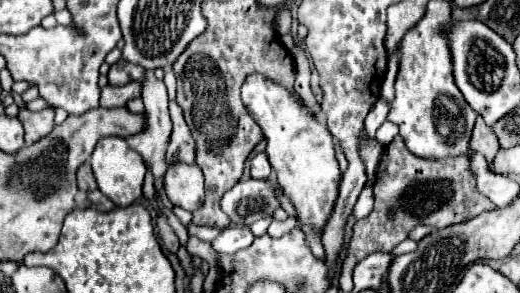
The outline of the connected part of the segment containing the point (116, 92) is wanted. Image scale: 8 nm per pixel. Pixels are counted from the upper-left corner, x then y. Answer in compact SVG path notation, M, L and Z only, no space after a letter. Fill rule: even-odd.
M129 82L125 86L105 86L101 90L101 106L105 108L117 108L125 106L129 100L141 96L141 84L139 82Z

